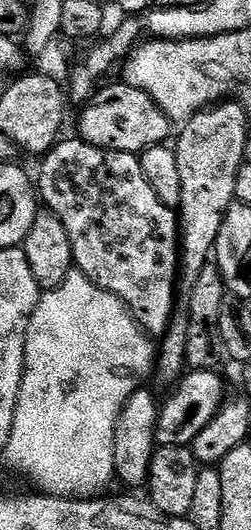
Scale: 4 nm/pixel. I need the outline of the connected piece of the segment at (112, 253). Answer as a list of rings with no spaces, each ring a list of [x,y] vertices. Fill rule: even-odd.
[[[74,139],[75,141],[60,140],[59,144],[42,158],[43,170],[40,171],[39,177],[37,173],[37,193],[48,210],[58,215],[61,223],[65,227],[65,231],[69,231],[69,239],[71,240],[71,250],[75,256],[73,265],[76,270],[86,274],[95,285],[100,285],[103,289],[116,293],[124,302],[132,313],[136,314],[144,329],[151,335],[163,335],[170,328],[173,320],[173,314],[176,312],[175,306],[175,289],[177,293],[177,282],[180,280],[179,271],[179,251],[181,248],[181,234],[179,232],[179,219],[176,210],[172,206],[167,205],[157,195],[157,191],[153,191],[153,187],[149,183],[149,179],[143,170],[143,162],[136,154],[133,153],[114,153],[111,149],[98,149],[95,145],[82,139]]]

